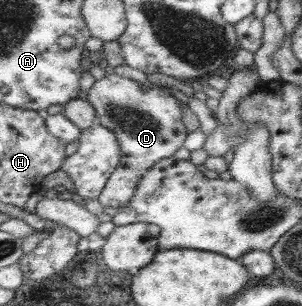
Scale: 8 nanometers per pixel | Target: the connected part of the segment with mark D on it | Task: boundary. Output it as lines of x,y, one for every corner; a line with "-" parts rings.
105,74
86,91
85,99
94,107
96,123
113,131
119,143
119,163
113,168
97,201
102,207
120,207
129,202
137,181
160,159
171,157
188,134
181,122
181,104
156,85
145,87
117,74

